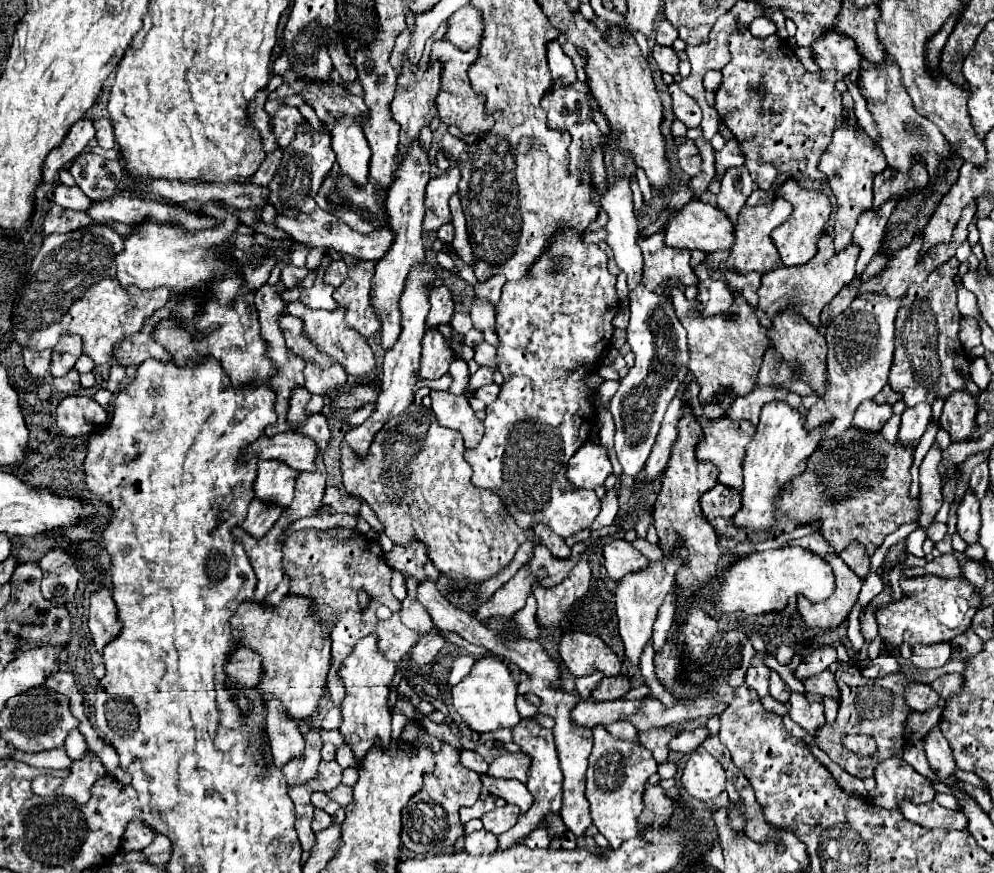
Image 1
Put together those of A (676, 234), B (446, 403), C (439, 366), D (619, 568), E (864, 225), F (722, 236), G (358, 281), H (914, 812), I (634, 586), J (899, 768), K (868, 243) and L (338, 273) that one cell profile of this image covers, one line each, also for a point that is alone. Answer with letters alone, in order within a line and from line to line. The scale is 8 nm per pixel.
A F
B
C
D
E K
G
H
I
J
L

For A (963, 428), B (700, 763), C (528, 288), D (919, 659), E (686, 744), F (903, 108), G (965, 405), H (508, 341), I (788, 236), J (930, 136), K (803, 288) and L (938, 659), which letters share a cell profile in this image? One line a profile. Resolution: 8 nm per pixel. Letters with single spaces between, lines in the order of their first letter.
A G
B
C H
D L
E
F J
I
K

